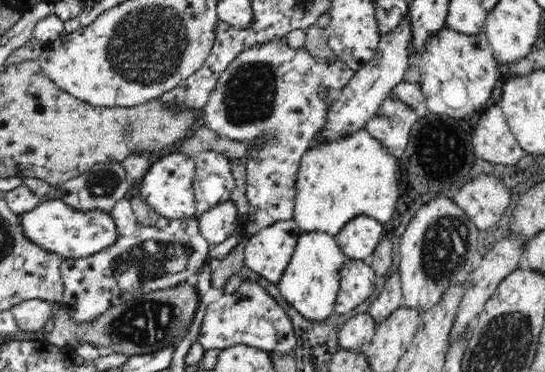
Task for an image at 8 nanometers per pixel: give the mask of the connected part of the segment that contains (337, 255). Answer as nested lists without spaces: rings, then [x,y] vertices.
[[[302,231],[291,261],[277,283],[287,305],[293,306],[309,321],[329,319],[340,288],[341,266],[347,260],[348,257],[341,251],[341,246],[333,236],[321,232]]]

